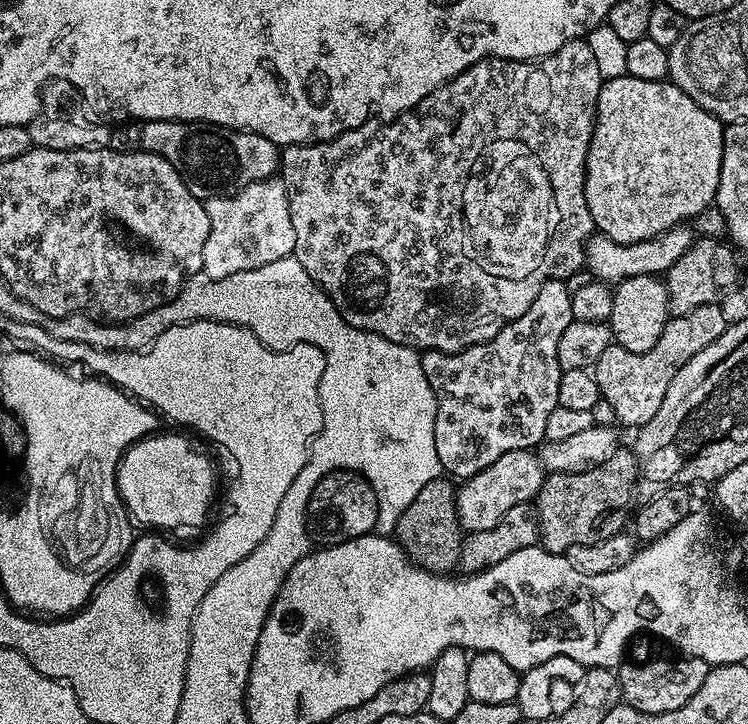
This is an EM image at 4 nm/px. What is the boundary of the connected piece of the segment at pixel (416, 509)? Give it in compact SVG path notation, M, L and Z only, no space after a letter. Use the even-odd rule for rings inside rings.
M443 475L434 478L434 482L426 482L418 498L414 498L414 502L410 502L406 510L402 510L402 518L398 518L396 523L396 543L416 567L425 568L427 572L452 574L461 563L460 551L465 533L456 513L456 489L457 485Z

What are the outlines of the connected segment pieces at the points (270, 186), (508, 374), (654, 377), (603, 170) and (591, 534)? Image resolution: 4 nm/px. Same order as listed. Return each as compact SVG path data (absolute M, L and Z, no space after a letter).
M279 178L271 180L259 180L250 186L246 186L237 192L235 196L215 196L214 199L205 203L204 209L210 218L210 234L206 234L206 246L202 250L202 262L204 267L202 269L203 275L221 280L222 278L230 278L230 274L242 274L246 270L258 270L262 266L270 266L270 262L278 262L278 258L286 258L294 253L294 222L290 222L290 202L288 201L288 191L284 185L284 181Z
M547 280L538 290L538 298L514 322L505 324L492 340L475 344L461 352L428 350L420 357L426 382L436 395L436 421L434 422L434 450L438 450L440 467L449 477L463 482L474 474L486 470L502 454L510 450L532 450L544 440L546 421L558 407L558 341L566 326L572 324L572 293L563 280Z
M719 303L698 306L698 310L690 310L690 314L672 316L668 325L662 330L662 338L650 350L642 354L634 354L620 344L613 342L609 348L602 350L602 358L594 365L594 375L600 387L601 397L610 402L616 415L616 424L639 430L654 414L658 414L658 406L662 406L662 398L666 398L666 390L678 374L678 370L698 350L706 350L714 338L718 338L728 329L729 317L724 317Z
M622 75L613 80L604 80L600 86L598 94L598 106L596 107L596 125L592 128L592 142L588 147L588 158L586 164L586 178L584 179L584 189L586 190L586 206L590 210L590 218L592 219L595 231L601 236L610 238L614 242L622 242L623 244L633 244L634 242L642 242L649 240L655 236L660 236L671 228L683 225L685 222L691 221L702 210L713 207L716 191L718 190L718 180L722 174L722 146L724 145L725 125L715 116L706 110L702 110L702 106L698 106L698 102L694 102L694 98L690 98L690 94L686 94L682 90L678 90L678 86L668 80L647 80L646 78L634 78L630 75Z
M618 446L610 458L606 458L604 462L600 465L594 465L593 468L582 470L578 473L551 473L545 475L544 485L541 486L539 494L536 495L534 501L534 511L536 513L536 523L538 525L538 540L539 543L546 549L547 552L559 552L561 554L567 554L570 550L570 546L586 546L587 544L593 544L594 542L602 542L602 538L610 538L611 536L617 536L618 533L625 531L626 525L624 523L629 523L630 512L628 516L628 507L632 504L632 495L635 497L638 492L638 477L642 471L641 465L636 464L636 459L638 459L637 453L635 451L629 450L627 452L624 446Z

